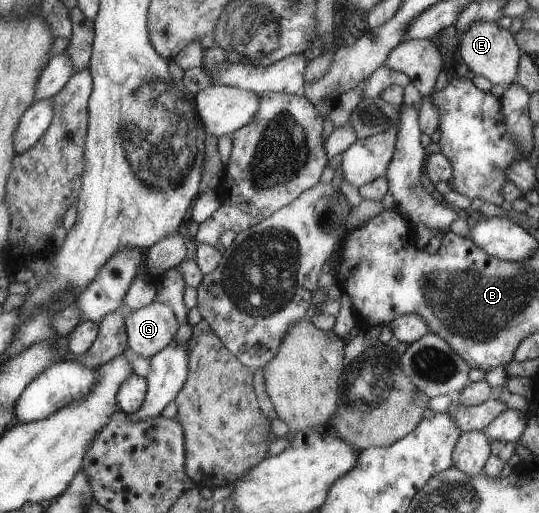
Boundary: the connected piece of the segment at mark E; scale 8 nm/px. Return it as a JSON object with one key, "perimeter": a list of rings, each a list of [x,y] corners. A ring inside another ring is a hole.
{"perimeter":[[[494,21],[473,22],[463,31],[457,43],[461,59],[475,75],[485,77],[492,85],[507,87],[511,82],[515,82],[521,49],[514,39],[512,29],[501,28]]]}

